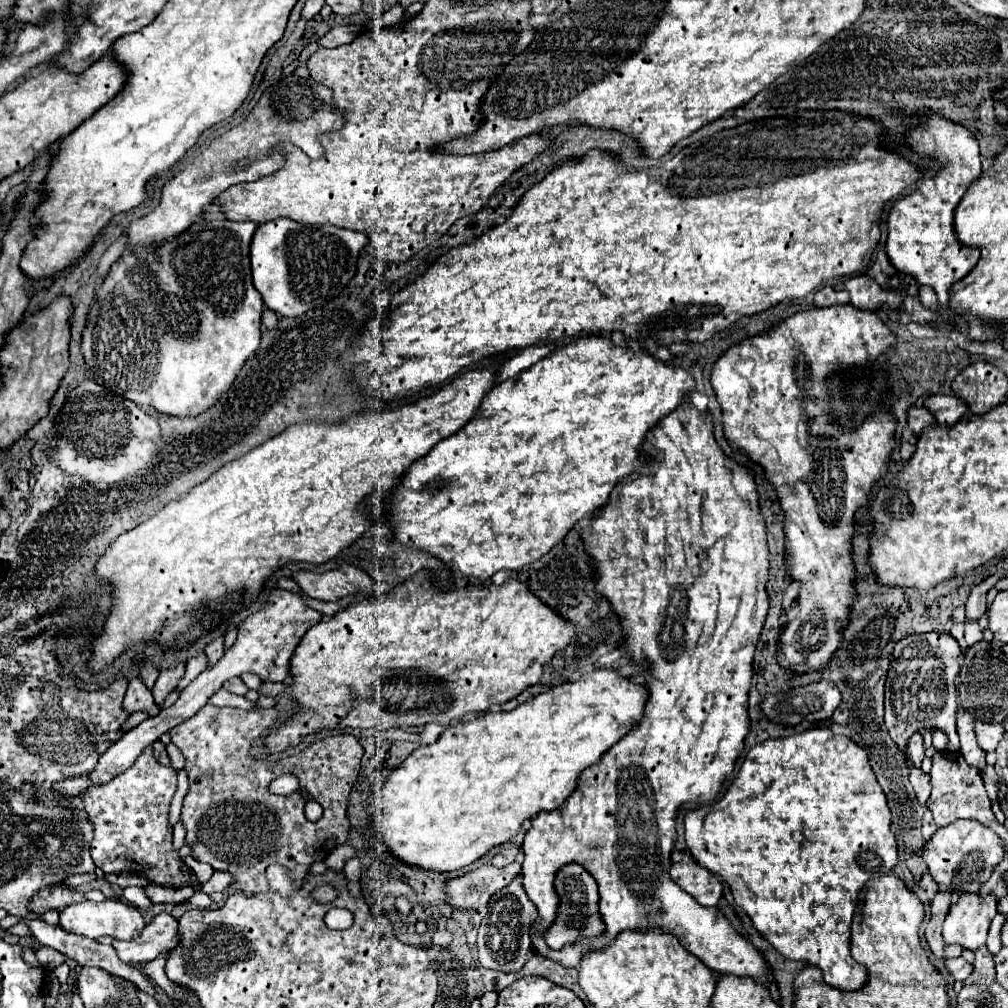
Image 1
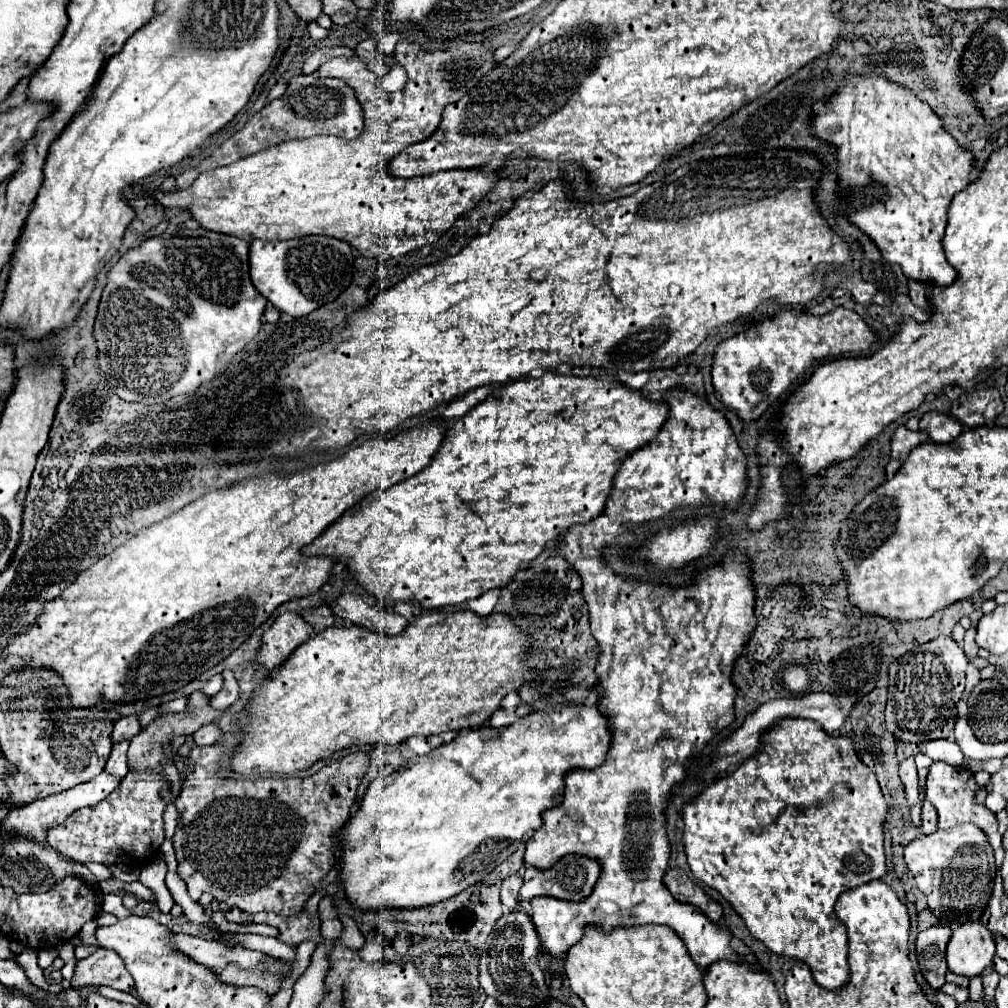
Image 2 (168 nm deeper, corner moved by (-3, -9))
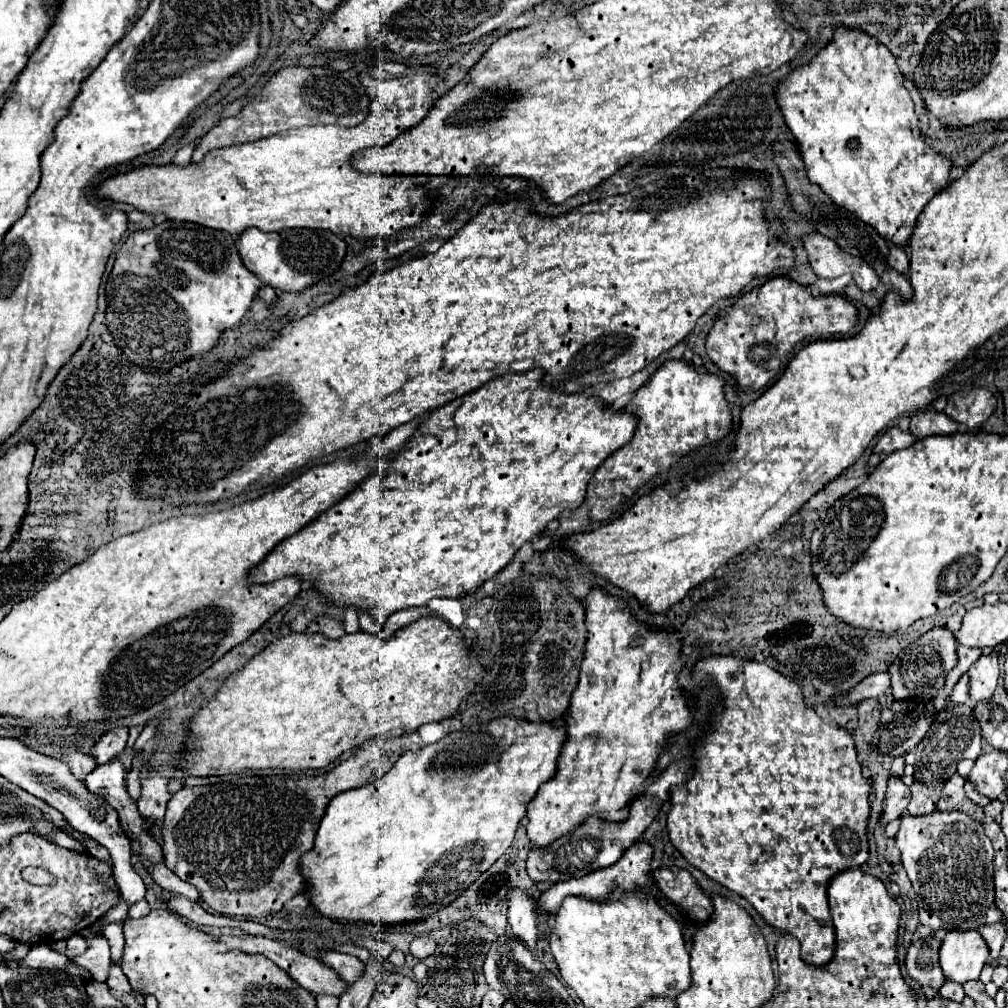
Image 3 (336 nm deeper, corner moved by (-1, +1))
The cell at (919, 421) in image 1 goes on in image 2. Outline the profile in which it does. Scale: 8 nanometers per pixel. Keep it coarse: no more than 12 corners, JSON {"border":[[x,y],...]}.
{"border":[[900,425],[892,435],[892,459],[908,453],[930,441],[922,431]]}

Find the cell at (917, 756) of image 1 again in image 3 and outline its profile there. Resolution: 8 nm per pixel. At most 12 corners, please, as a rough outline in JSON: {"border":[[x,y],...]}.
{"border":[[890,779],[878,823],[888,825],[906,811],[910,789]]}

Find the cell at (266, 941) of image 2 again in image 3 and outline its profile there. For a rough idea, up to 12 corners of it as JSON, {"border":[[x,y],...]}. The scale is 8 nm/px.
{"border":[[330,951],[328,963],[348,983],[356,983],[366,971],[352,955]]}

